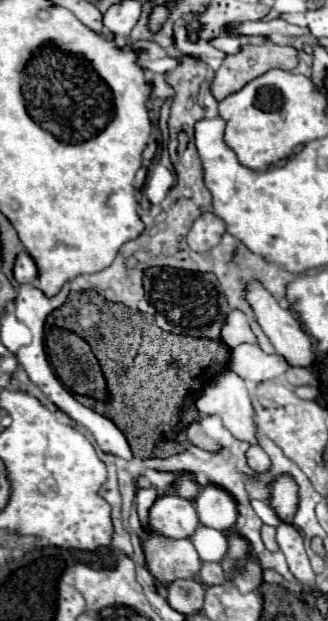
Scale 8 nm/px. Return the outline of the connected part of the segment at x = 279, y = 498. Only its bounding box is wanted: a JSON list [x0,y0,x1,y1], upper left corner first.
[268,473,298,523]

